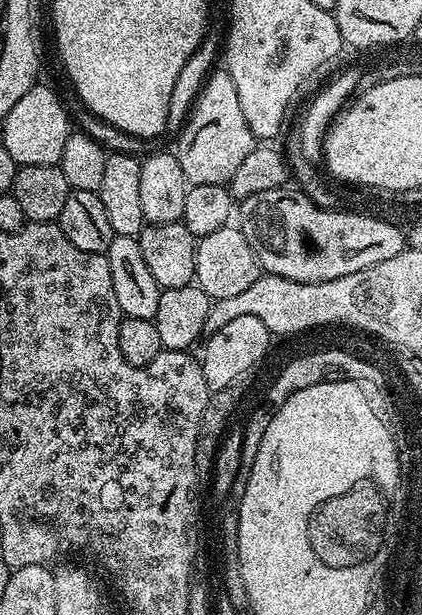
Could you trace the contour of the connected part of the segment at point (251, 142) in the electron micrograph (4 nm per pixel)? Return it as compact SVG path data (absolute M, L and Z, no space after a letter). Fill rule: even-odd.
M218 69L205 83L181 136L177 139L175 154L179 169L190 185L228 184L229 178L239 169L239 164L247 158L247 153L255 146L255 137L243 109L239 105L239 92L235 81L231 81L229 72Z

